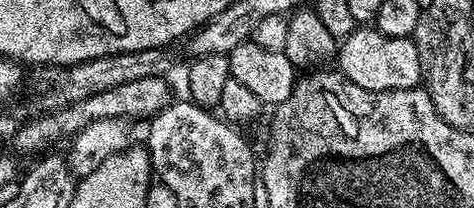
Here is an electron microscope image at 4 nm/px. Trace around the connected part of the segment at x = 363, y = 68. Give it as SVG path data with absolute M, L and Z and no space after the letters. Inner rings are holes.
M370 25L355 26L353 33L341 40L338 51L337 70L342 72L342 78L360 85L360 89L387 91L388 89L412 89L422 83L420 69L420 53L416 53L413 38L386 36Z

